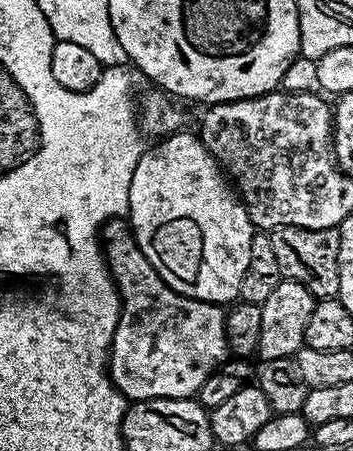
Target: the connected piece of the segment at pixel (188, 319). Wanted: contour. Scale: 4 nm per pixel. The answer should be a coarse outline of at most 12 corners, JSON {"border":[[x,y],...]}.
{"border":[[124,220],[109,376],[126,399],[192,398],[226,360],[220,305],[175,292]]}

